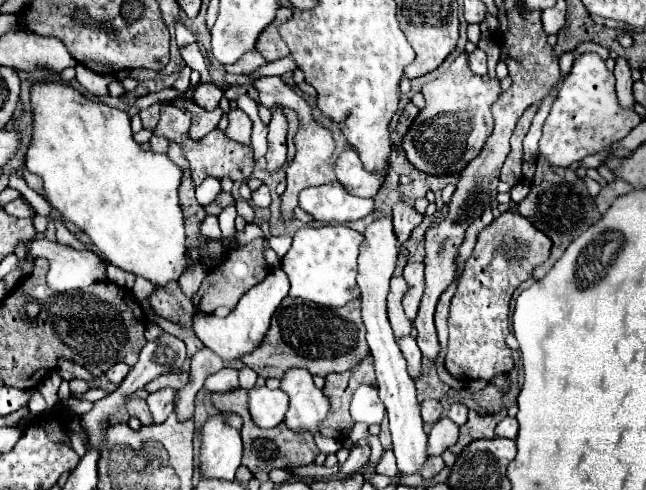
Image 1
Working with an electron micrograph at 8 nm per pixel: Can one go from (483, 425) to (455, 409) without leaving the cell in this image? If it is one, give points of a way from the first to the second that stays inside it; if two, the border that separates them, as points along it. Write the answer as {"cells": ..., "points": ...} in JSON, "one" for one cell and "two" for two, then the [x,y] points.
{"cells":"two","points":[[459,427],[463,426],[468,421],[469,409]]}

